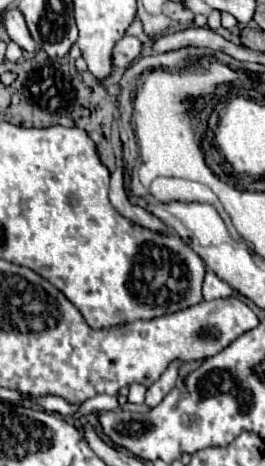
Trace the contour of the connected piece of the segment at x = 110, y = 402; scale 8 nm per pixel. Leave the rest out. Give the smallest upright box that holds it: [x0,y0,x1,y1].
[71,387,129,418]

